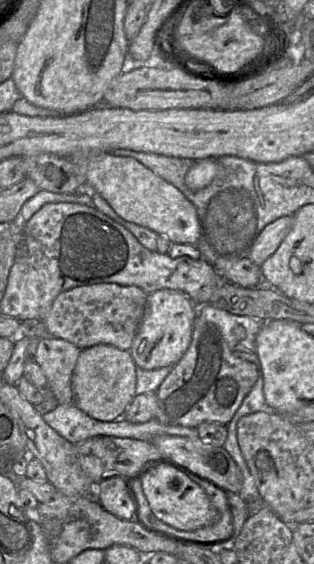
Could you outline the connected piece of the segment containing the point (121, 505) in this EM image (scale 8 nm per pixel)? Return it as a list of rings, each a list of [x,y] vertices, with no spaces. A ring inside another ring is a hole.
[[[114,476],[101,480],[94,485],[92,497],[107,512],[122,520],[132,520],[135,517],[136,510],[126,491],[123,477]]]

